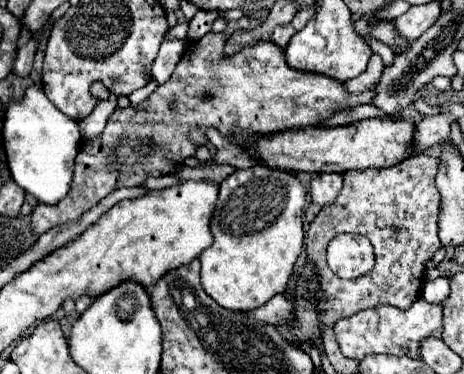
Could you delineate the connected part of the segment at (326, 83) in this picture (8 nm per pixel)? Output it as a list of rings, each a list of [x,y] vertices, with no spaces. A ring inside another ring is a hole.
[[[207,32],[201,40],[191,42],[169,82],[159,86],[137,108],[117,108],[97,138],[83,140],[87,144],[81,144],[75,158],[75,178],[67,198],[57,206],[37,204],[31,212],[31,232],[41,236],[59,224],[81,218],[83,212],[117,188],[139,186],[149,176],[173,172],[197,150],[197,144],[187,138],[191,126],[215,126],[231,142],[239,144],[247,134],[319,126],[335,112],[369,104],[371,96],[375,96],[375,86],[351,94],[339,80],[291,68],[283,50],[271,42],[243,48],[227,58],[223,58],[223,44],[225,36],[215,32]]]

